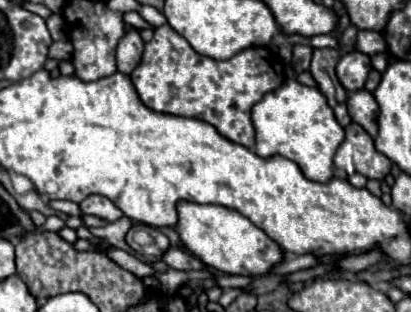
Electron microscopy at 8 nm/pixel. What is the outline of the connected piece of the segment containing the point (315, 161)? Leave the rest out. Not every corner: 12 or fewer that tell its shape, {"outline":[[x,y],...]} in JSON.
{"outline":[[285,80],[253,106],[257,156],[333,176],[345,130],[317,88]]}

